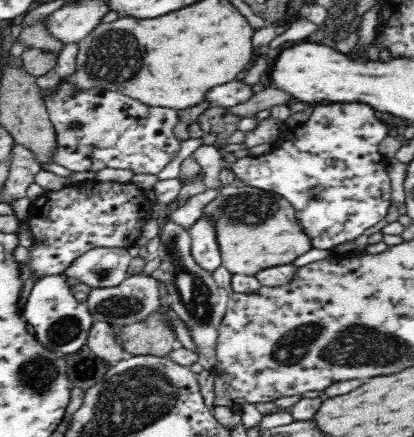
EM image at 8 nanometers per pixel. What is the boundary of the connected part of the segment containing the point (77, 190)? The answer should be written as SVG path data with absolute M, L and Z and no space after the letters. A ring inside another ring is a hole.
M94 180L44 191L31 200L31 210L25 224L34 240L27 247L28 263L17 263L19 277L28 273L40 280L48 275L62 275L77 257L93 247L129 248L140 237L142 227L148 221L142 210L146 202L144 190L132 180Z

